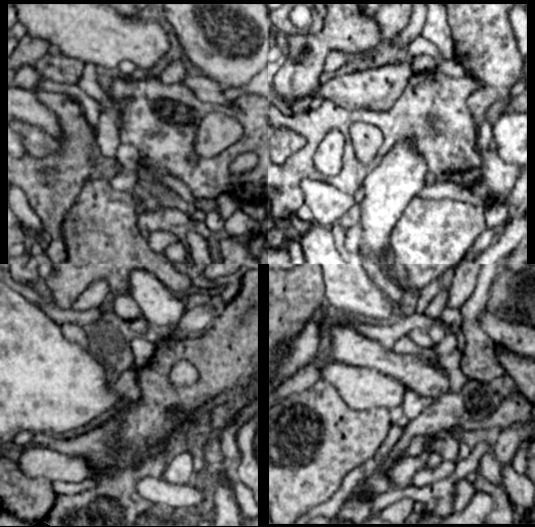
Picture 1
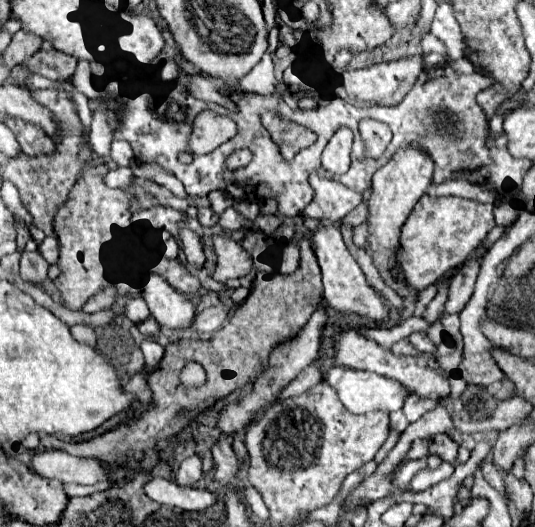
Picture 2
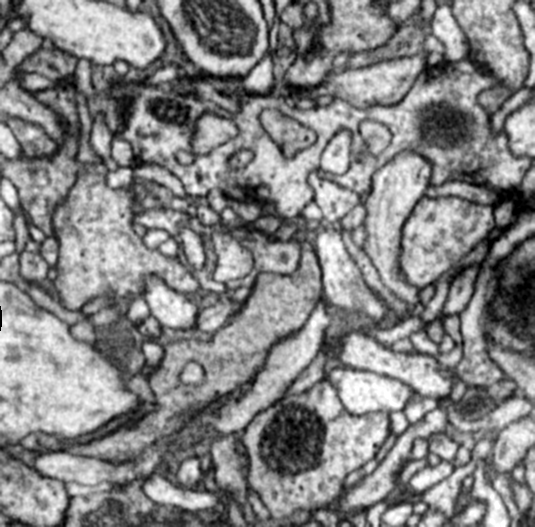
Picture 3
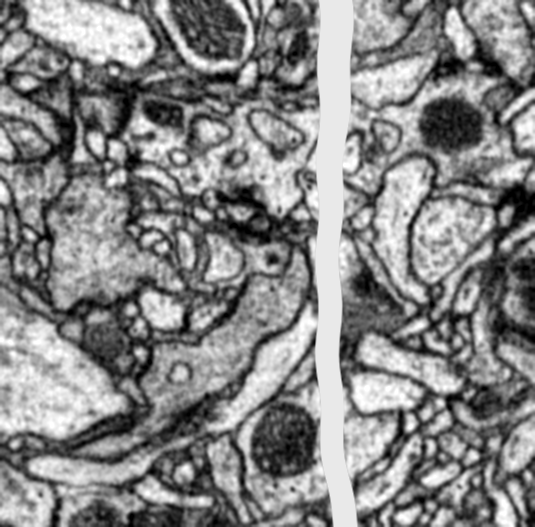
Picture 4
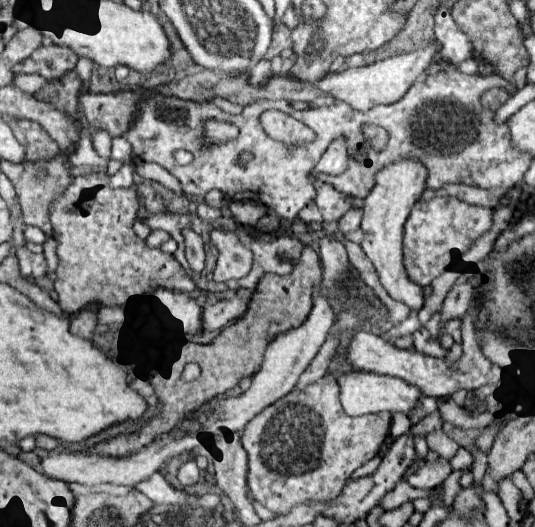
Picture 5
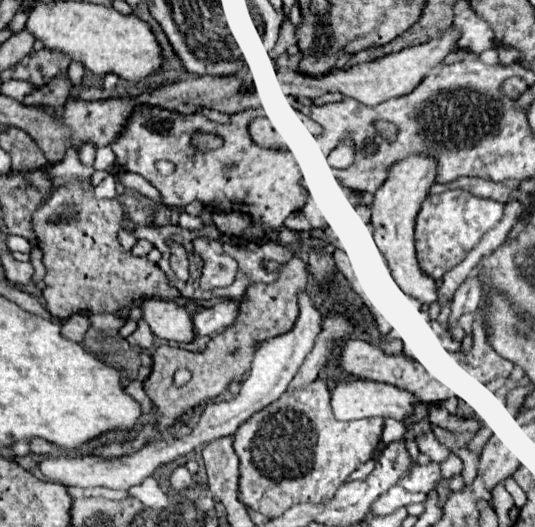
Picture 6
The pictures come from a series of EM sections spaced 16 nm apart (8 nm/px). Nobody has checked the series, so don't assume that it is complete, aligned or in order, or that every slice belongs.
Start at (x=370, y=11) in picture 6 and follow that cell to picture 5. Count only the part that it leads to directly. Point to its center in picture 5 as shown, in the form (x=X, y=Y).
(x=355, y=22)

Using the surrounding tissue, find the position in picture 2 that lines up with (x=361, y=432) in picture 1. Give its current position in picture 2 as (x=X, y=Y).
(x=360, y=435)

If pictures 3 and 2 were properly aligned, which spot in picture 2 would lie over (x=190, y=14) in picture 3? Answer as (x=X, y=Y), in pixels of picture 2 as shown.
(x=190, y=14)

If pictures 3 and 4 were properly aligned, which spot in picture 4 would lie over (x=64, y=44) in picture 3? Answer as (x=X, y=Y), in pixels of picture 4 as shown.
(x=57, y=45)

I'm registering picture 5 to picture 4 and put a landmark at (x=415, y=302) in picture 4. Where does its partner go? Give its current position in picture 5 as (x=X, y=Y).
(x=405, y=303)

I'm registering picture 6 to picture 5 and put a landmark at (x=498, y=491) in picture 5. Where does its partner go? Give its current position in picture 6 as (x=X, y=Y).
(x=489, y=496)

